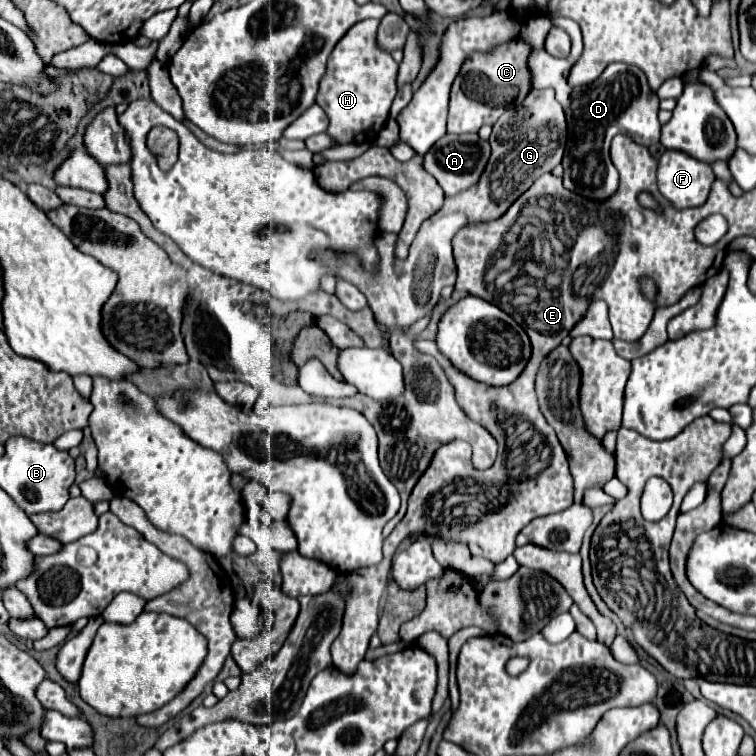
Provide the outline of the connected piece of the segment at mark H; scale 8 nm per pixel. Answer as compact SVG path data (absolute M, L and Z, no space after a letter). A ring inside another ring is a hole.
M366 19L349 28L331 52L325 76L321 78L321 90L315 102L325 110L329 118L325 134L329 134L337 146L371 144L389 118L389 108L397 94L399 64L389 52L377 46L377 28L377 19Z

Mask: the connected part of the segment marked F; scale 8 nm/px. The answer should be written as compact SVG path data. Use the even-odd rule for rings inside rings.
M665 150L659 158L659 192L677 208L701 206L711 190L715 175L711 167L685 152Z

